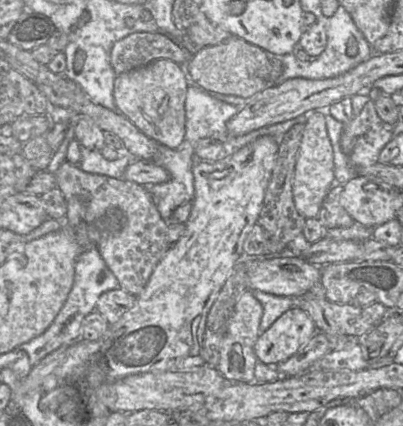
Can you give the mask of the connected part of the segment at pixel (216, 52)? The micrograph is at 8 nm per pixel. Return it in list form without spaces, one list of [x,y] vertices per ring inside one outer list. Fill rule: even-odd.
[[[234,35],[219,44],[202,48],[189,58],[187,67],[193,81],[207,92],[217,92],[250,99],[270,86],[271,65],[266,51]]]

